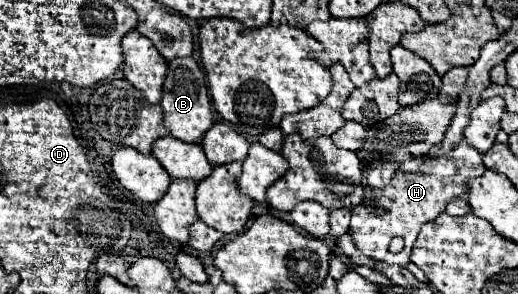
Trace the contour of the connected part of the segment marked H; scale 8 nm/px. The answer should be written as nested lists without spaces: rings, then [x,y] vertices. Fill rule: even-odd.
[[[461,141],[461,145],[457,145],[457,149],[453,149],[453,153],[449,153],[445,157],[437,157],[433,161],[413,159],[413,161],[407,161],[405,165],[399,165],[397,175],[385,187],[385,193],[377,201],[367,191],[369,201],[377,207],[375,213],[369,213],[365,209],[365,205],[357,205],[353,209],[353,217],[351,217],[351,225],[349,225],[353,241],[357,243],[357,247],[361,249],[363,255],[373,257],[377,261],[397,263],[397,265],[405,267],[409,263],[411,247],[413,247],[421,227],[427,221],[433,221],[439,213],[443,213],[445,205],[451,199],[463,195],[465,181],[469,181],[469,177],[479,177],[481,171],[485,171],[481,153],[477,153],[477,149],[469,147],[465,141]],[[393,237],[403,237],[405,249],[401,253],[389,251],[389,243]]]

